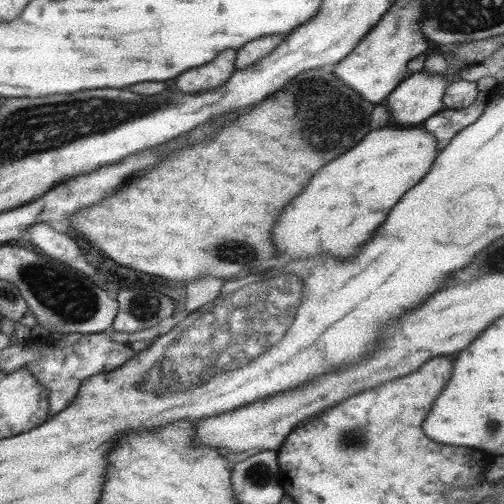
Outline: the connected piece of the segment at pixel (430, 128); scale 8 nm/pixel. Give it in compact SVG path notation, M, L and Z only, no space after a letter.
M481 91L469 106L459 110L443 108L433 116L426 118L419 126L436 138L436 147L439 152L458 130L475 122L475 119L481 114L486 100L487 91Z

